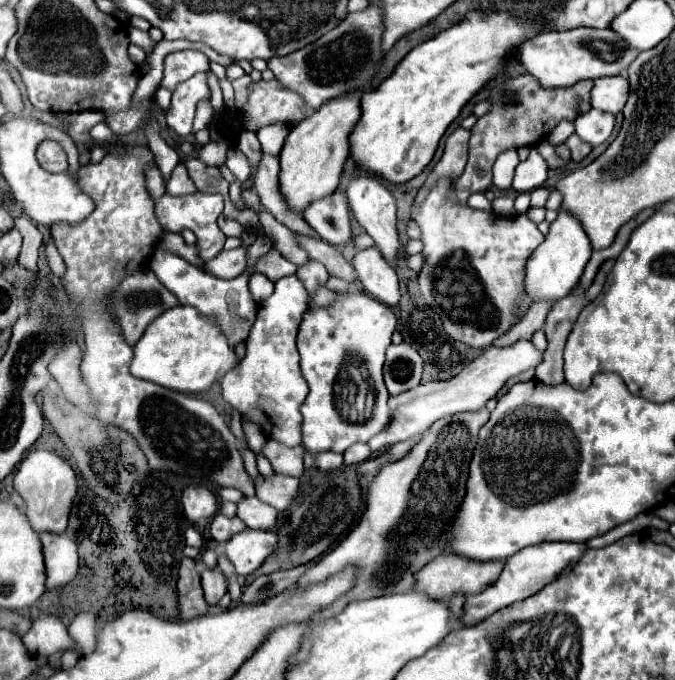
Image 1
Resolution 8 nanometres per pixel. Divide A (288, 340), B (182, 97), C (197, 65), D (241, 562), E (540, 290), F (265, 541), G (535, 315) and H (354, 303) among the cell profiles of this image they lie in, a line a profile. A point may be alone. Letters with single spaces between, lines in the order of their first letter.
A
B
C
D F
E
G
H

